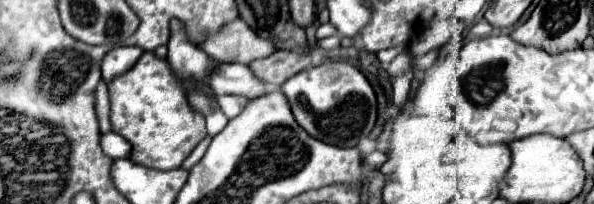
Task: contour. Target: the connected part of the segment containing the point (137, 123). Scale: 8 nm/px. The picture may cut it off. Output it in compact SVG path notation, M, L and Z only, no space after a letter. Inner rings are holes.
M144 52L130 72L110 82L114 132L132 144L130 160L156 170L174 170L180 168L184 158L206 136L204 116L188 106L188 86L188 82L174 76L166 60L160 60L152 52Z

